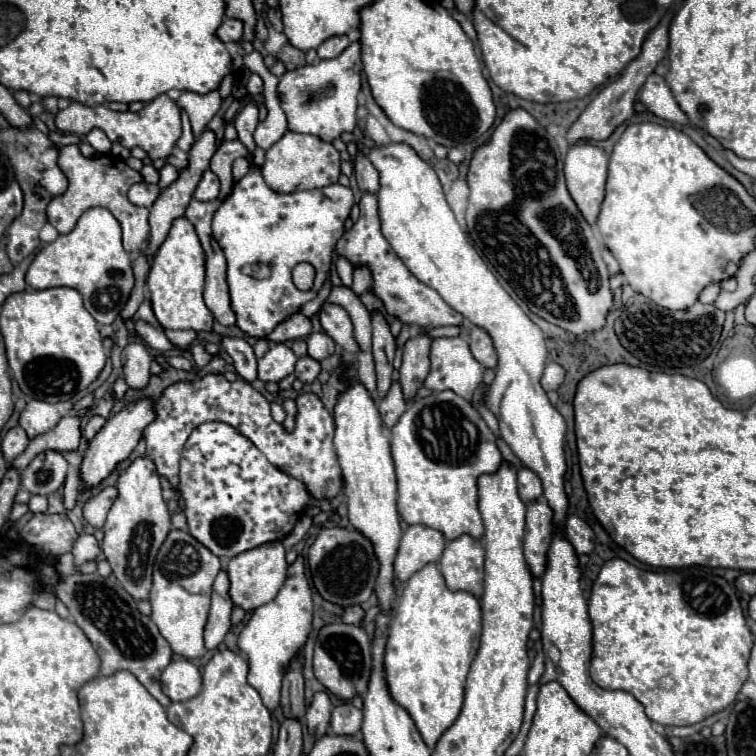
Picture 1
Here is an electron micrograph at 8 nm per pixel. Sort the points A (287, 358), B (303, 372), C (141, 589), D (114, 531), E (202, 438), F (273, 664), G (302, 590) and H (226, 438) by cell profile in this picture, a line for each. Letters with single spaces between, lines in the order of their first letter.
A
B
C D
E H
F G

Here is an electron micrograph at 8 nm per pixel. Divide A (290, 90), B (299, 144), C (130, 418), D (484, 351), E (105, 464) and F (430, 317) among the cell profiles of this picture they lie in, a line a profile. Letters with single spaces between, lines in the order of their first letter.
A
B
C E
D
F

